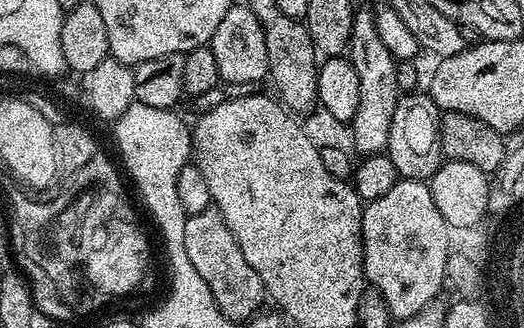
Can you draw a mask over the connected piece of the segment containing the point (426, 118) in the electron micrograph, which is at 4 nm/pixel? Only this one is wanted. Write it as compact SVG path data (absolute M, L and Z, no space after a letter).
M410 91L399 96L396 111L392 111L392 127L388 131L388 143L384 150L396 163L399 178L407 181L429 182L444 160L440 147L440 110L432 98L422 91Z

